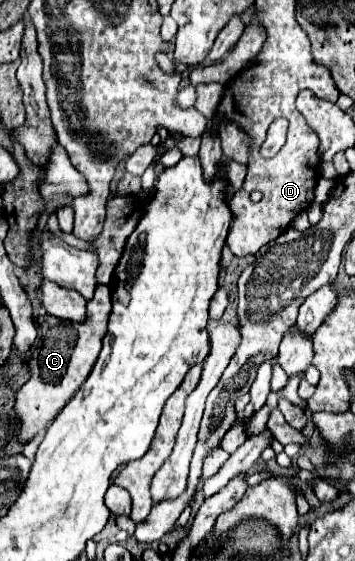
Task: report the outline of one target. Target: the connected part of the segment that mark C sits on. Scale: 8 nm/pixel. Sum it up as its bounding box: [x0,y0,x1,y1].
[16,286,112,442]

